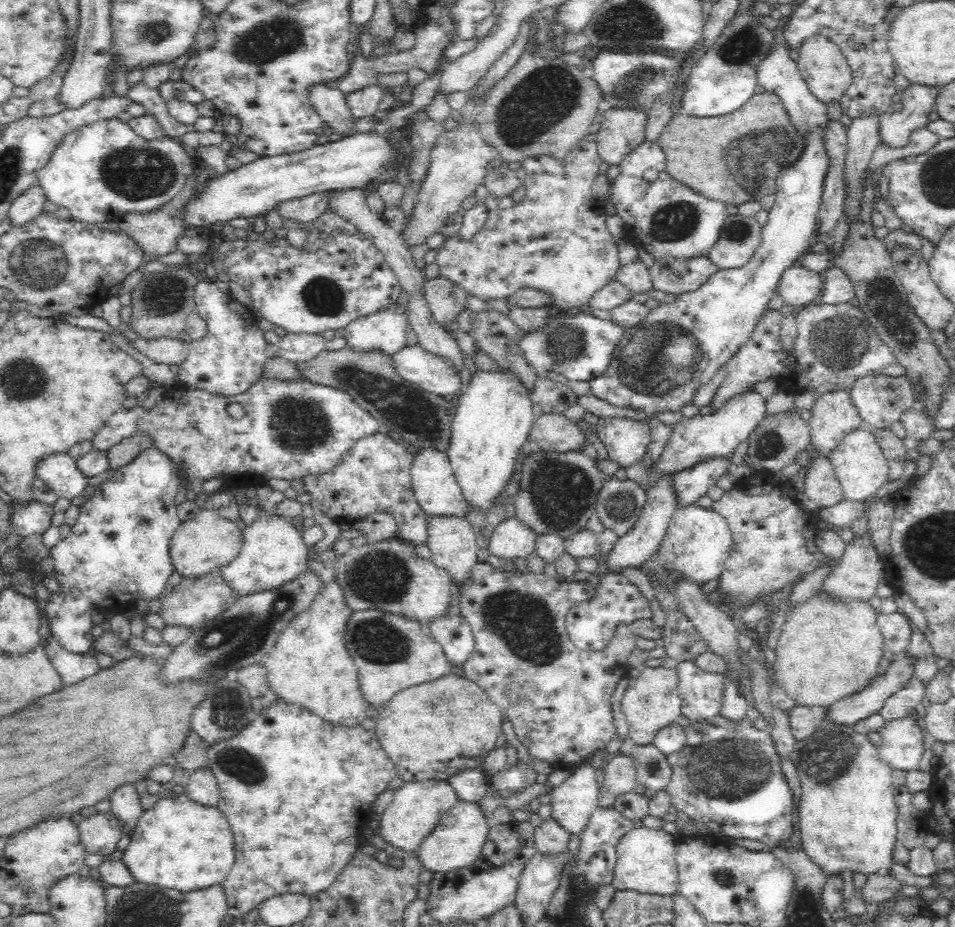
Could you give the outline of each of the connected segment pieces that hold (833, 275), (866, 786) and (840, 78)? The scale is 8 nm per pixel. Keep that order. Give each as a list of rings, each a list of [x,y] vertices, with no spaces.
[[[831,264],[820,273],[823,283],[817,299],[818,302],[829,305],[853,302],[854,287],[841,268]]]
[[[828,719],[818,727],[810,736],[801,741],[796,741],[792,752],[789,754],[790,760],[794,760],[798,776],[800,776],[802,796],[798,804],[798,828],[800,828],[802,850],[814,864],[817,864],[824,874],[842,872],[860,872],[862,874],[872,874],[876,871],[887,870],[893,864],[892,851],[894,843],[897,841],[897,806],[895,803],[895,786],[891,781],[891,772],[887,764],[884,764],[879,757],[877,745],[875,745],[867,735],[854,730],[854,725],[838,724],[832,719]]]
[[[812,35],[804,38],[797,50],[799,51],[799,57],[795,60],[797,70],[814,96],[817,96],[818,100],[824,104],[834,99],[839,100],[840,95],[846,92],[853,78],[847,58],[840,47],[836,46],[829,36]]]

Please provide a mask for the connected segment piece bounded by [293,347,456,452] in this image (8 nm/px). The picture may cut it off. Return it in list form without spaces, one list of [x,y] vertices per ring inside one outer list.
[[[341,348],[340,350],[328,351],[324,349],[314,358],[305,361],[294,361],[293,367],[298,371],[300,377],[308,379],[314,384],[330,386],[332,388],[341,388],[350,396],[354,397],[356,403],[366,409],[379,424],[384,424],[390,429],[390,433],[395,435],[405,444],[412,447],[434,446],[446,452],[448,444],[450,444],[451,426],[455,418],[455,403],[446,401],[444,397],[424,392],[414,384],[404,382],[394,372],[391,366],[388,354],[380,354],[379,352],[354,352],[349,348]]]

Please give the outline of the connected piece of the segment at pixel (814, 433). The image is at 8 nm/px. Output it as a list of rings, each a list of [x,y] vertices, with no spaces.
[[[848,386],[816,398],[808,424],[811,443],[823,457],[832,452],[847,435],[864,426]]]

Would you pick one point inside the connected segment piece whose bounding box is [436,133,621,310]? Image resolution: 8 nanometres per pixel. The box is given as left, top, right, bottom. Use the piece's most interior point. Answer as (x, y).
(555, 239)

